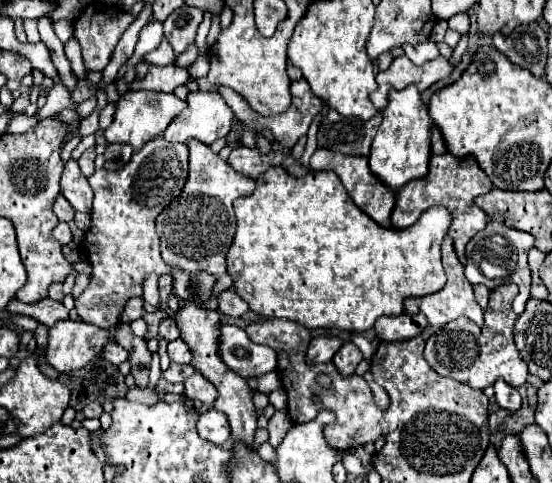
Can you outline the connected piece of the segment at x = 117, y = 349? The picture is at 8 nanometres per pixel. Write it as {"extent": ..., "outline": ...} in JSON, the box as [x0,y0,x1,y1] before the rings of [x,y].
{"extent":[103,342,127,364],"outline":[[[109,342],[105,348],[103,348],[103,356],[111,362],[111,364],[121,364],[127,360],[127,350],[123,346],[119,346],[117,342]]]}

